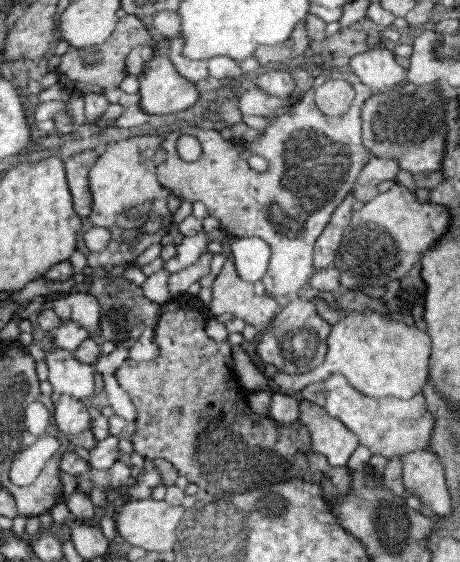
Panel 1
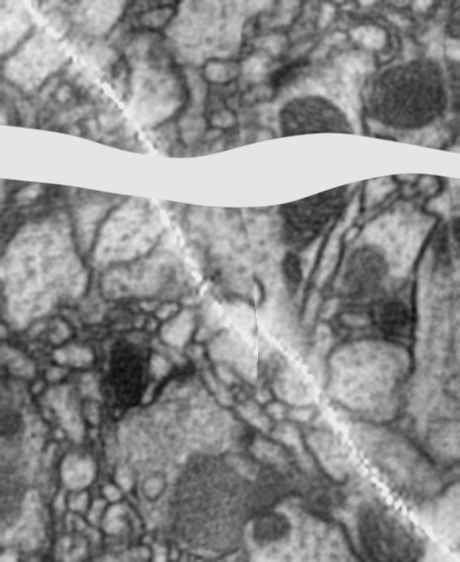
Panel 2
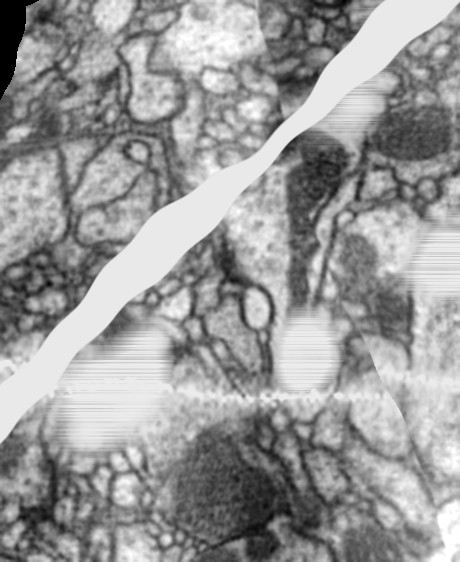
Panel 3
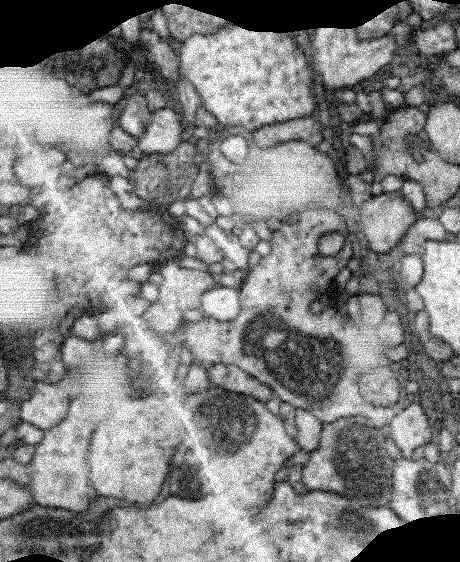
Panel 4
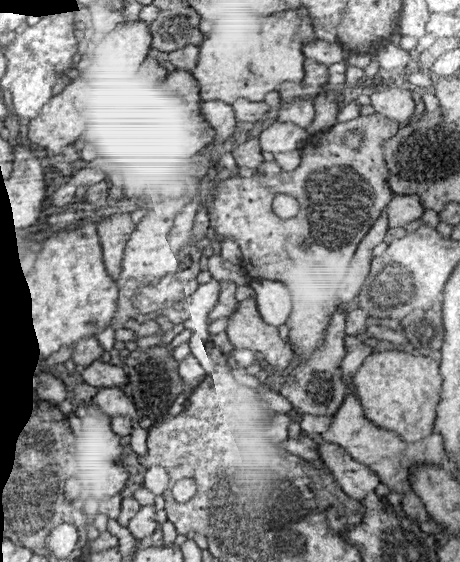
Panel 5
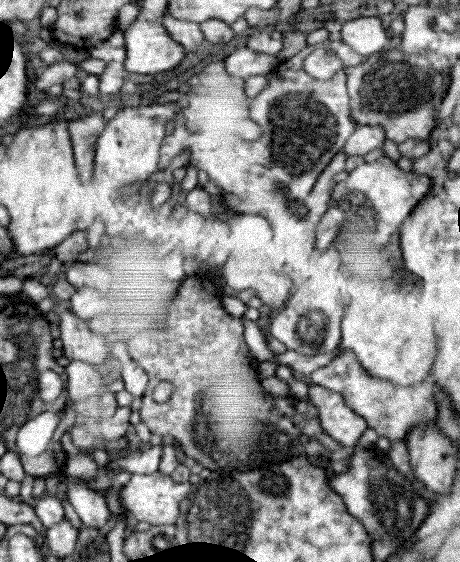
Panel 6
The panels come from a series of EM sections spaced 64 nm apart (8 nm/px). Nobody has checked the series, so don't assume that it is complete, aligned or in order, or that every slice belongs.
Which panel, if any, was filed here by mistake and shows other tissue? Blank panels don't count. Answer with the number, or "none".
none

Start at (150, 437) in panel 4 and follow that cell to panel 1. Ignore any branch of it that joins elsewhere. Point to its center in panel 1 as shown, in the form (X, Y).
(382, 358)

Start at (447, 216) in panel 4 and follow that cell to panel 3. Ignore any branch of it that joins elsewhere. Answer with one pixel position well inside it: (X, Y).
(156, 23)

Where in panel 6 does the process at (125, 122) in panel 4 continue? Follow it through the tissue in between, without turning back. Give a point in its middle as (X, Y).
(83, 303)

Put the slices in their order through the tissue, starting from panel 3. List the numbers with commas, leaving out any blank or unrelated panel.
3, 2, 5, 6, 1, 4

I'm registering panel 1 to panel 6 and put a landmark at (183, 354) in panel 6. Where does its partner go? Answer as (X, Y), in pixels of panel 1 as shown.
(171, 379)

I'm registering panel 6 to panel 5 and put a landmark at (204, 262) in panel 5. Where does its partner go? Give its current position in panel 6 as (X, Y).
(185, 194)

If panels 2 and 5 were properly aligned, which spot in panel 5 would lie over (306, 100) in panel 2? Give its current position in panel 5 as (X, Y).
(330, 168)

